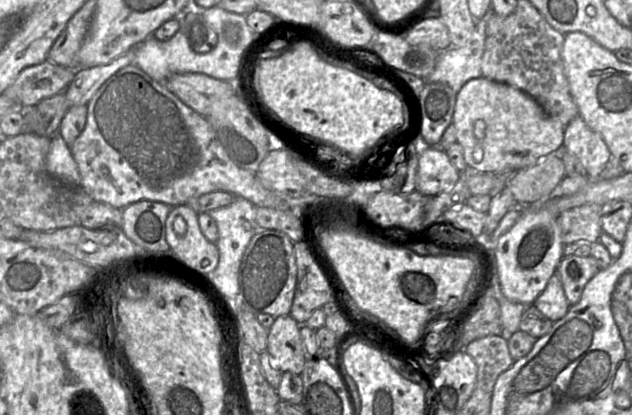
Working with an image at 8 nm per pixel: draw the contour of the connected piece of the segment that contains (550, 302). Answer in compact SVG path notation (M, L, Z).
M557 269L533 305L552 322L560 320L567 314L570 305L566 299Z

